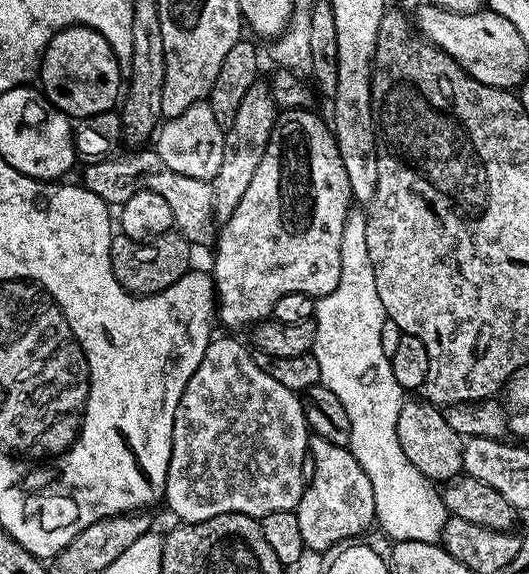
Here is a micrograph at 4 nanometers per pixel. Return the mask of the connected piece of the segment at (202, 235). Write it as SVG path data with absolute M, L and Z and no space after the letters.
M142 148L137 152L130 153L134 154L126 154L123 158L111 156L87 165L90 167L83 172L82 178L80 178L81 185L94 192L96 196L100 196L107 204L127 202L133 194L141 190L144 192L156 192L156 196L161 196L168 204L168 208L172 208L172 220L174 221L174 230L177 233L181 234L191 244L208 241L210 238L210 222L212 223L214 218L214 201L212 200L210 182L196 180L192 176L183 176L180 172L172 172L172 168L168 168L168 164L164 164L164 160L160 160L157 149Z

